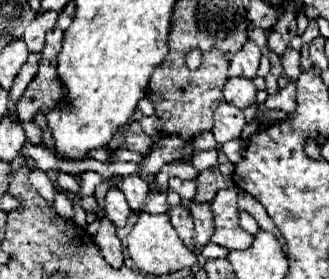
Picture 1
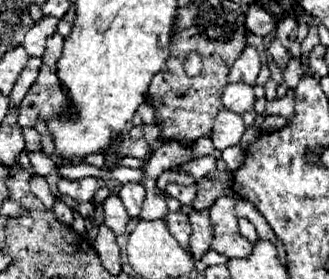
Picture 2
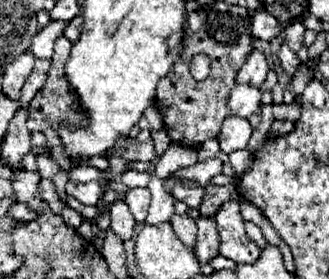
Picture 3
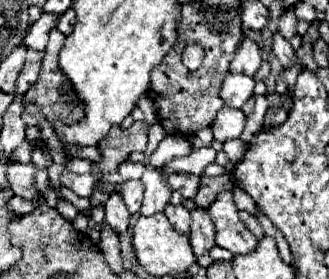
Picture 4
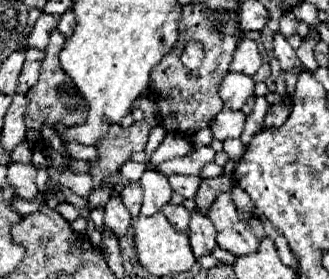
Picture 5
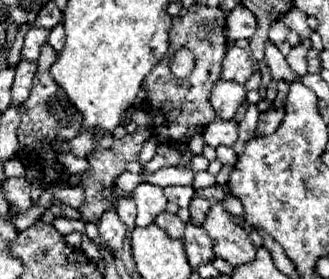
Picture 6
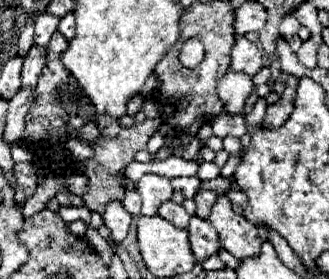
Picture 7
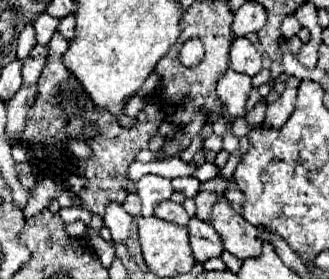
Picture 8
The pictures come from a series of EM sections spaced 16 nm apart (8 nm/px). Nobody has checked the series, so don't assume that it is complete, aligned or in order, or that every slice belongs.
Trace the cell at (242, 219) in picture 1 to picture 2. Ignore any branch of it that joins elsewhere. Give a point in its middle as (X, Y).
(245, 229)

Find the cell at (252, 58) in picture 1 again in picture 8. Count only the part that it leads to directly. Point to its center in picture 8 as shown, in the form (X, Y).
(246, 58)

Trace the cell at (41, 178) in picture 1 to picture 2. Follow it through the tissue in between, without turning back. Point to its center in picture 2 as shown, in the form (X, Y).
(39, 185)

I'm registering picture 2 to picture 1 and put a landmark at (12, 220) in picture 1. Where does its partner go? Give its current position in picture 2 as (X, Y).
(10, 225)

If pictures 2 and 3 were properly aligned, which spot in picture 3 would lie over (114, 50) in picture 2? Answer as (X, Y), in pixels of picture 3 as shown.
(121, 53)

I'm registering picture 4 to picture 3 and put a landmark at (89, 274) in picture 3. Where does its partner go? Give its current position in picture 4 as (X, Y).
(85, 265)

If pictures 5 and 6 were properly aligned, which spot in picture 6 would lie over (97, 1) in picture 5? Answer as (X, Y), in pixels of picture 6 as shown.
(86, 13)

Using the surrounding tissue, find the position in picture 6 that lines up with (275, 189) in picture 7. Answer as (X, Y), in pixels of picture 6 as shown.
(269, 196)

